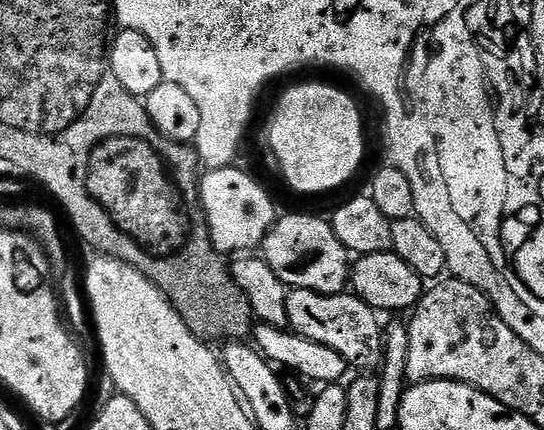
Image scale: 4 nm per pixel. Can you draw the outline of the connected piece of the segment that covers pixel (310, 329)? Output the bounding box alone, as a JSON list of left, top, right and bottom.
[287,290,383,364]

